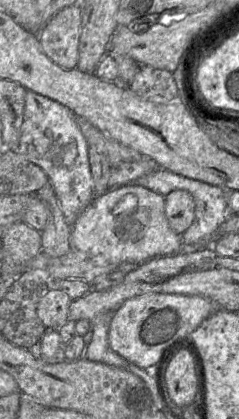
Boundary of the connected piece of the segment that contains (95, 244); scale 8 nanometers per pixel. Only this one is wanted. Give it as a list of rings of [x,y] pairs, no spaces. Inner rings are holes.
[[[129,183],[117,188],[109,189],[101,195],[96,195],[92,203],[78,216],[71,226],[71,248],[83,252],[92,258],[105,258],[112,264],[141,264],[155,257],[169,256],[181,252],[182,235],[176,234],[169,226],[165,214],[165,197],[135,183]]]

